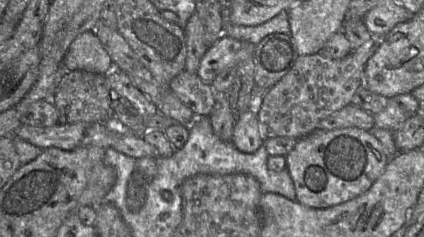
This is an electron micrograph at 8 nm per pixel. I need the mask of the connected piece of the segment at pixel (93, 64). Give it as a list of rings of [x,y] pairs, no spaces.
[[[94,32],[80,34],[70,45],[63,59],[65,71],[87,71],[98,74],[109,74],[114,64],[107,48]]]

